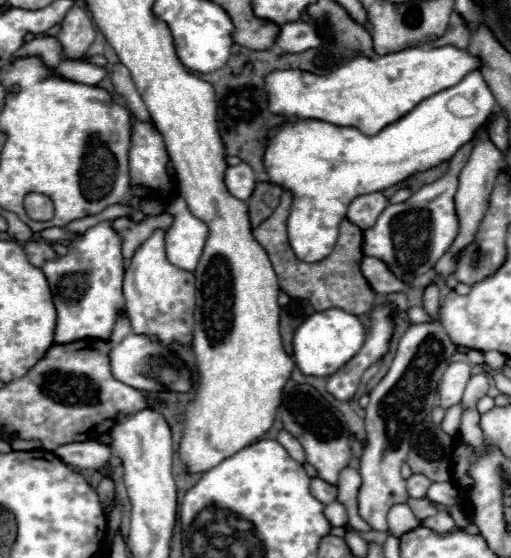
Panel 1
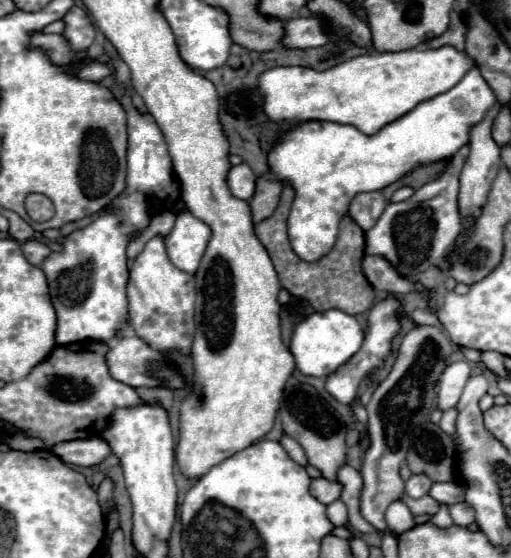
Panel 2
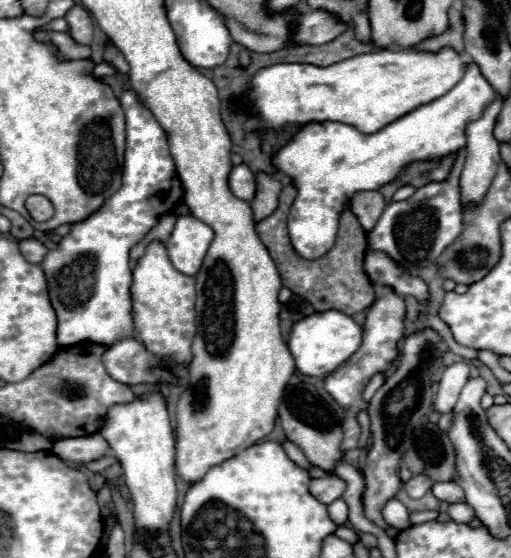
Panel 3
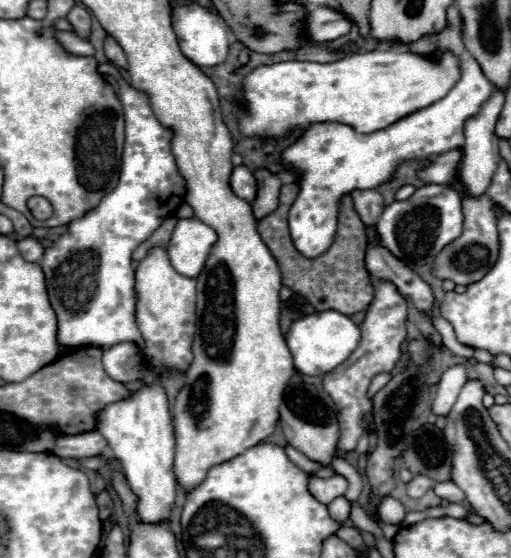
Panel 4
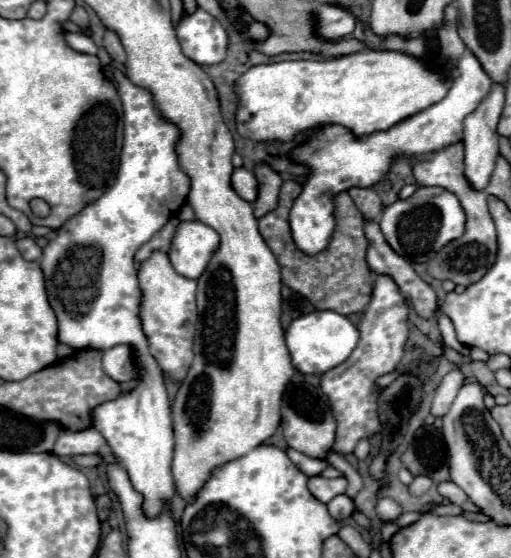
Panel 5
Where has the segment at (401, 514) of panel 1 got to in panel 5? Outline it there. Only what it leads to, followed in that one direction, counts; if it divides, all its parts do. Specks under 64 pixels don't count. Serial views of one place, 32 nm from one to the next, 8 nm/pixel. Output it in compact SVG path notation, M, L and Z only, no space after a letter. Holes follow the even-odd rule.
M380 498L376 504L376 514L382 522L390 522L390 520L396 520L402 514L402 510L400 510L400 504L394 502L392 498Z

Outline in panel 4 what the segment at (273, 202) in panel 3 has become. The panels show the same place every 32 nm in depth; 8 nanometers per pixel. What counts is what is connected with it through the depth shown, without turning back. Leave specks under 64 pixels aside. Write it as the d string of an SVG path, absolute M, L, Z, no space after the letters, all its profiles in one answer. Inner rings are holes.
M258 168L256 172L256 180L258 180L258 196L252 202L252 210L256 220L268 216L270 212L276 210L278 206L278 194L280 194L280 178L272 172L268 172L266 168Z

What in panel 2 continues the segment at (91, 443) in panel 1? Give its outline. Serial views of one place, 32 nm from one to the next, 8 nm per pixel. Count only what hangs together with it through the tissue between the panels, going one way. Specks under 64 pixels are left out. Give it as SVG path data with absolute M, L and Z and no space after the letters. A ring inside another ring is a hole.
M92 436L92 438L68 440L64 444L56 444L52 452L68 464L90 466L102 462L110 454L110 446L102 436Z

